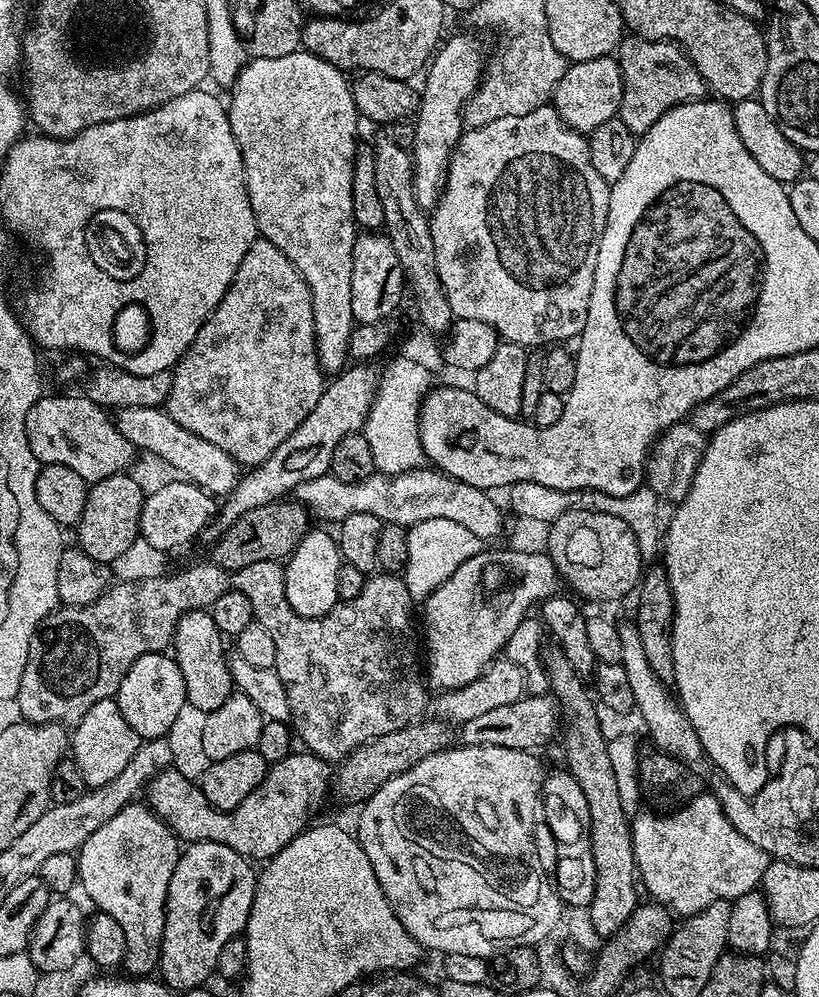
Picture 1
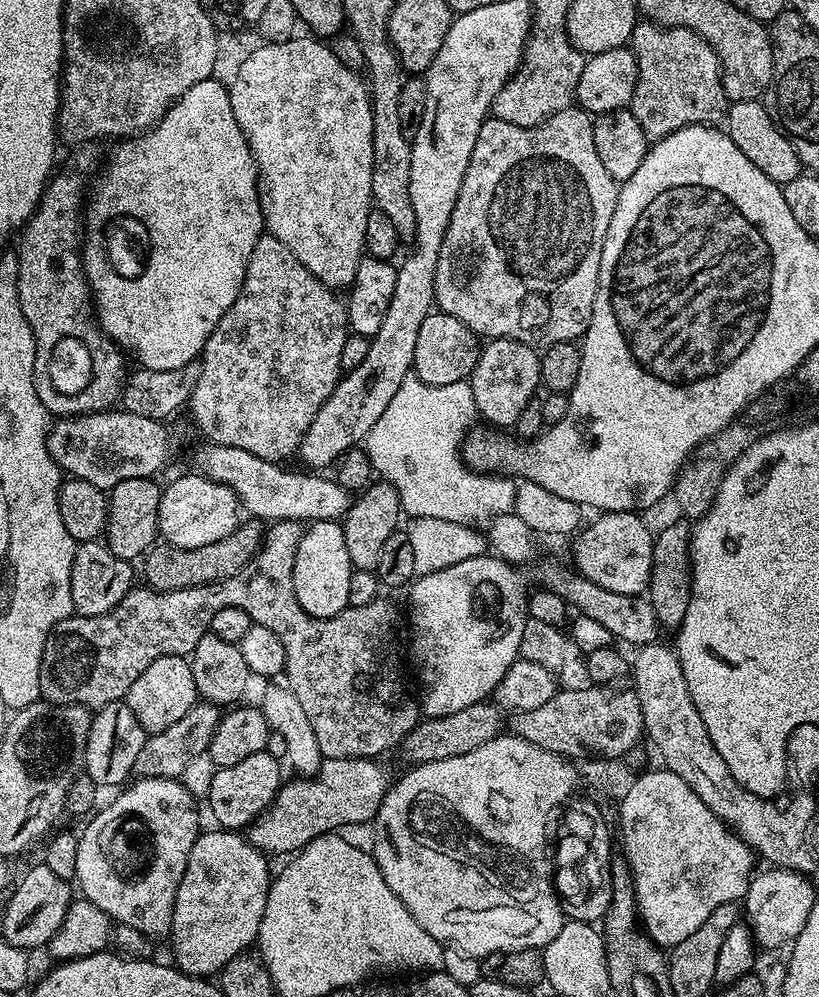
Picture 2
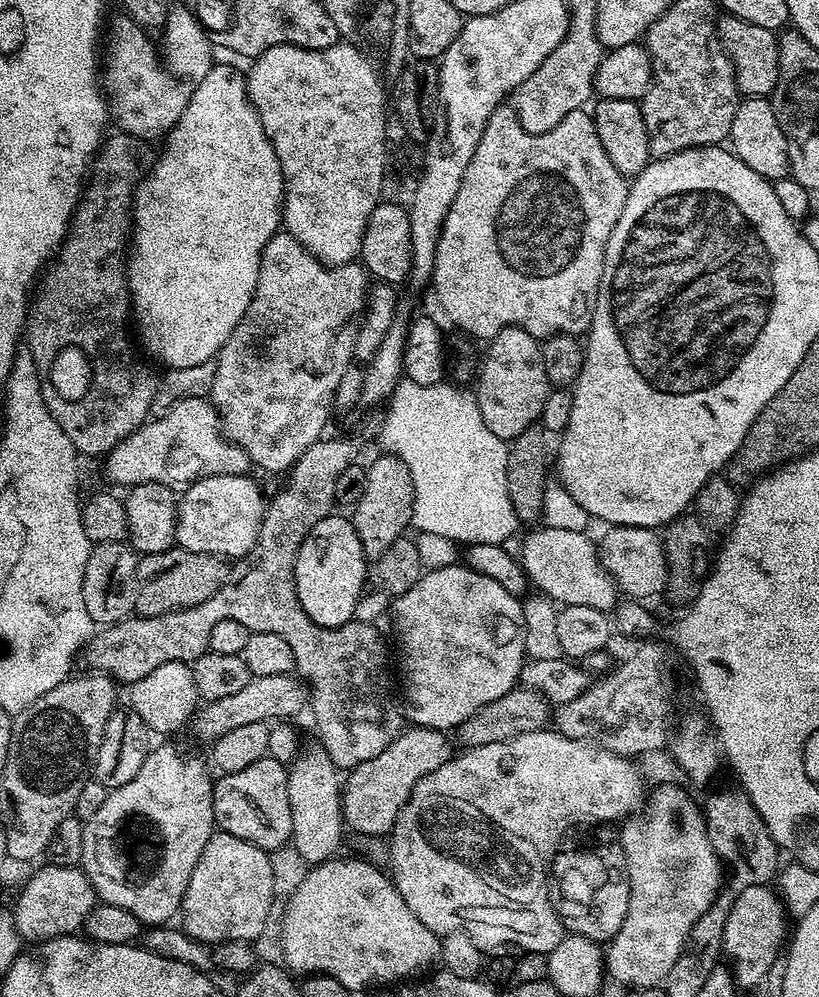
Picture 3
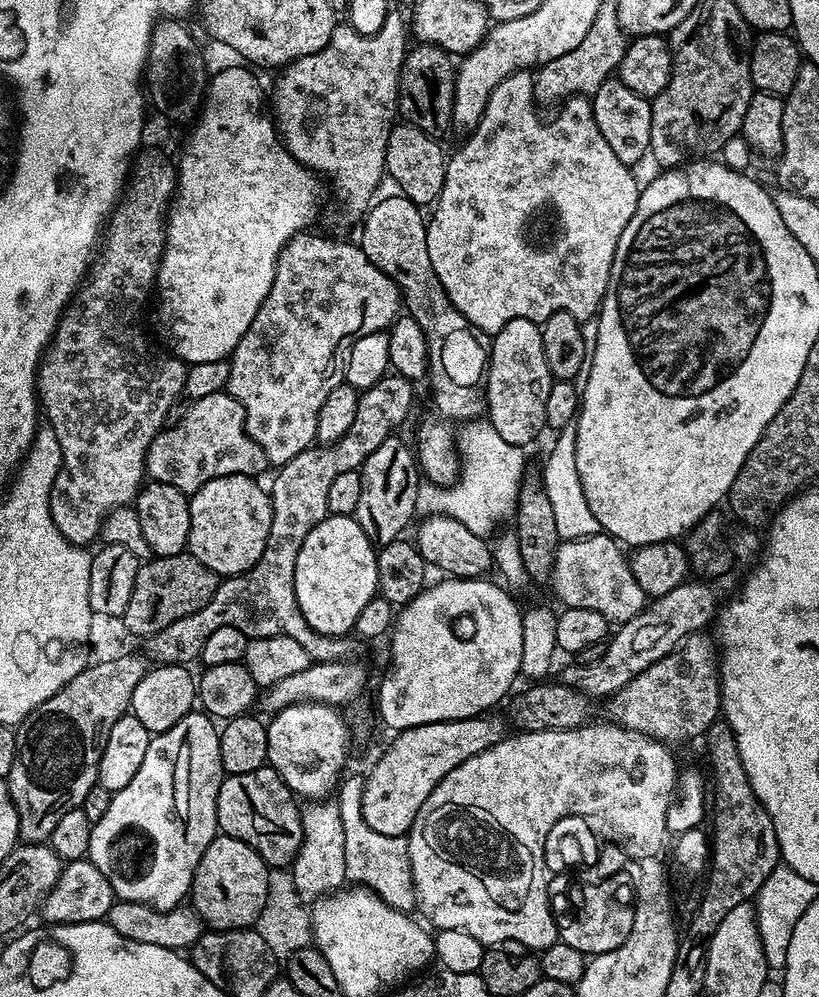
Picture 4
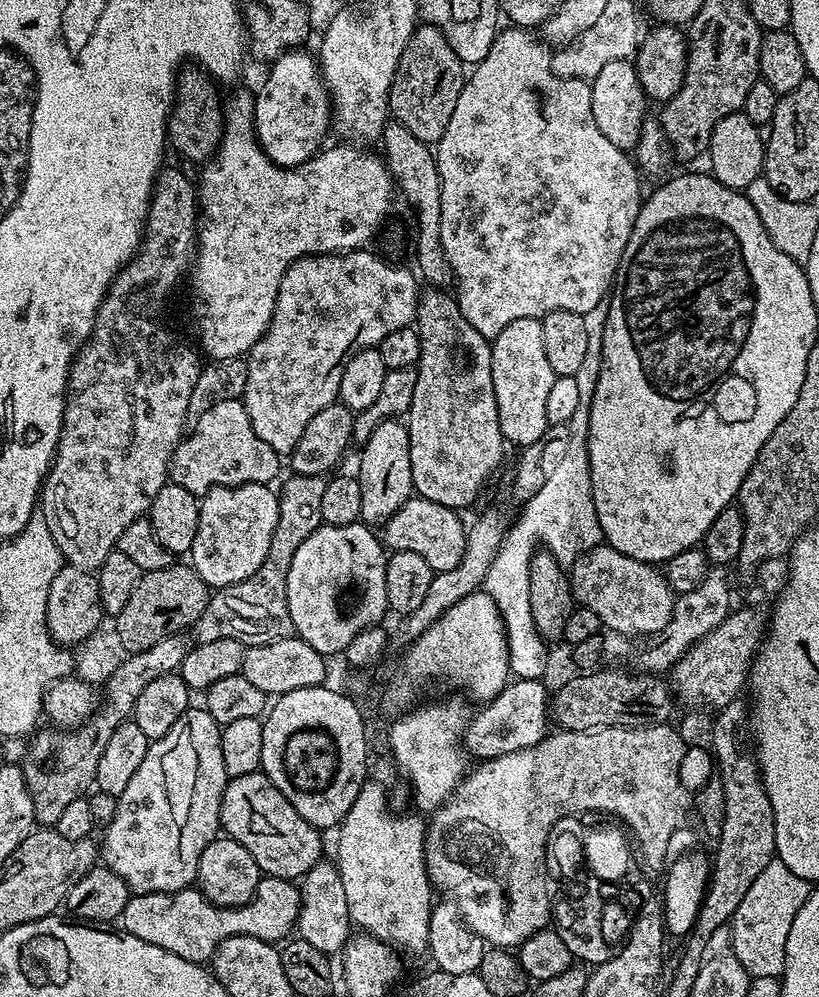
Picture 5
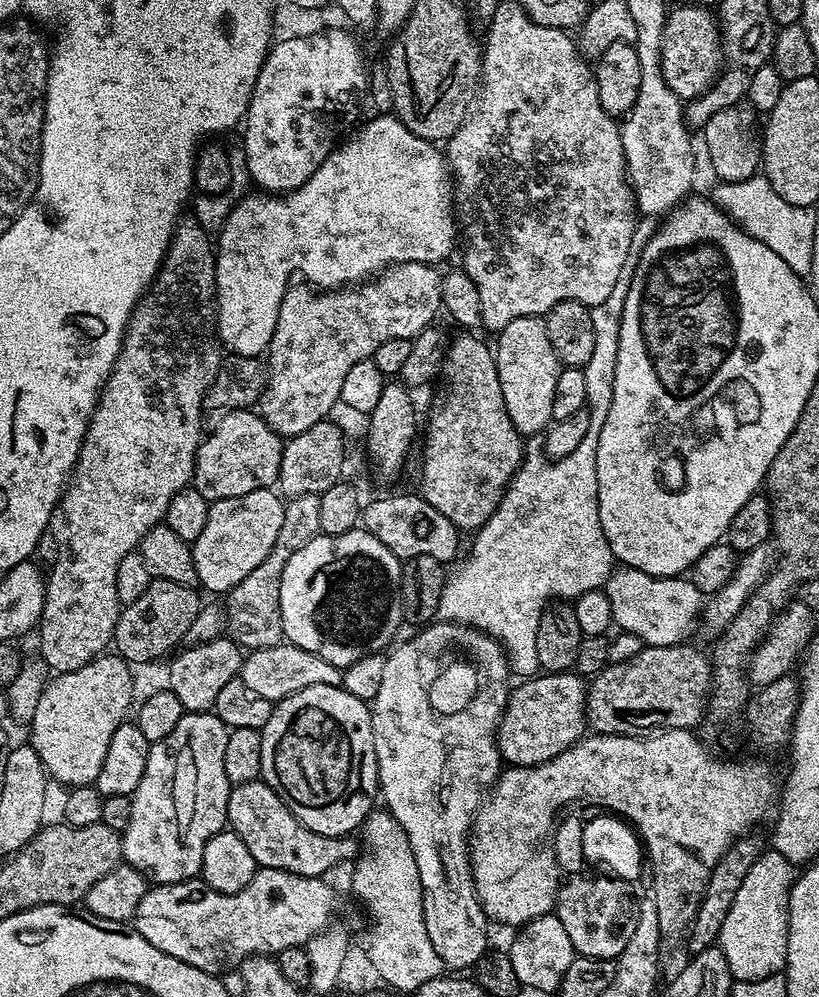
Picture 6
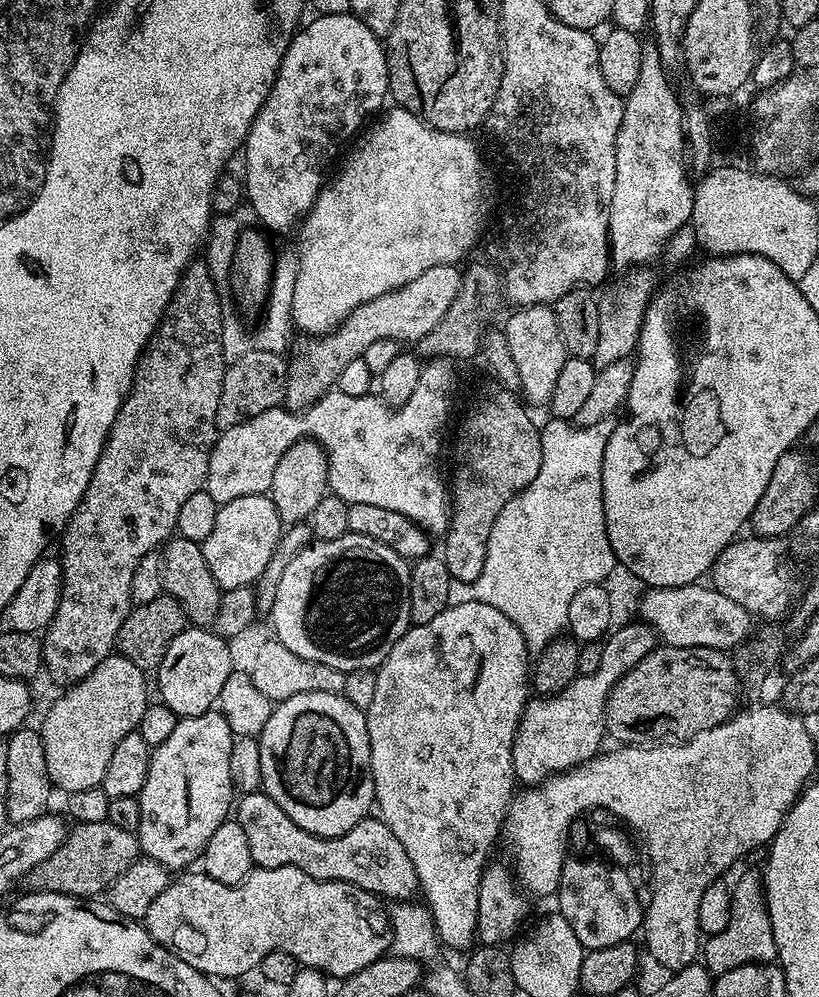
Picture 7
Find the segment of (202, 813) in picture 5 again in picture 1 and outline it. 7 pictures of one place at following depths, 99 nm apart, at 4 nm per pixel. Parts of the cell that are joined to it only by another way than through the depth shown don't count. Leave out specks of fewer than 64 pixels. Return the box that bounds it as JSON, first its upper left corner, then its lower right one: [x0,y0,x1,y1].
[79,802,181,978]

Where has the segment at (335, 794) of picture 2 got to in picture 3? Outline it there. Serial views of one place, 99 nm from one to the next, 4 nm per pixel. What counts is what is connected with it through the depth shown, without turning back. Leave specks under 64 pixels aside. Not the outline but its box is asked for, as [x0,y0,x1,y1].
[340,726,453,837]

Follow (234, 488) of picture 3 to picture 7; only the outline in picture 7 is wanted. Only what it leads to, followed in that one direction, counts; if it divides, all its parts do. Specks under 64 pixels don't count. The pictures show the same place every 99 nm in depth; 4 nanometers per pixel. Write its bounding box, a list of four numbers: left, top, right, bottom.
[202,495,281,590]

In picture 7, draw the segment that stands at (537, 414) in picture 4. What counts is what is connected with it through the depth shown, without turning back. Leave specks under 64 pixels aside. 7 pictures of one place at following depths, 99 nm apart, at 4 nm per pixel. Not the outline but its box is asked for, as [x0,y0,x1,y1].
[502,304,566,405]

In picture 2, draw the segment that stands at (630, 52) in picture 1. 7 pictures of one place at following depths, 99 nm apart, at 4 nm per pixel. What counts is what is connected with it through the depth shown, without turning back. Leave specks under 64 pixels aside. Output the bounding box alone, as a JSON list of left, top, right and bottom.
[630,22,730,142]

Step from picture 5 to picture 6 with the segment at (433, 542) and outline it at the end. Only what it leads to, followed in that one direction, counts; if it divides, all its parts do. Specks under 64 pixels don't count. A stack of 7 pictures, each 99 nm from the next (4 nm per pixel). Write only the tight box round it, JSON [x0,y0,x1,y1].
[362,494,461,562]

